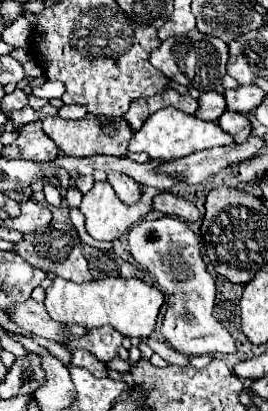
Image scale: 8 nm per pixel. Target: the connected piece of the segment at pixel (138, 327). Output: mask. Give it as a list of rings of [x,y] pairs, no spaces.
[[[56,278],[54,284],[46,290],[44,306],[48,314],[62,324],[80,324],[84,328],[100,328],[110,324],[122,336],[144,338],[156,326],[156,316],[164,304],[164,294],[138,278],[106,278],[92,280],[86,284],[76,284]]]

